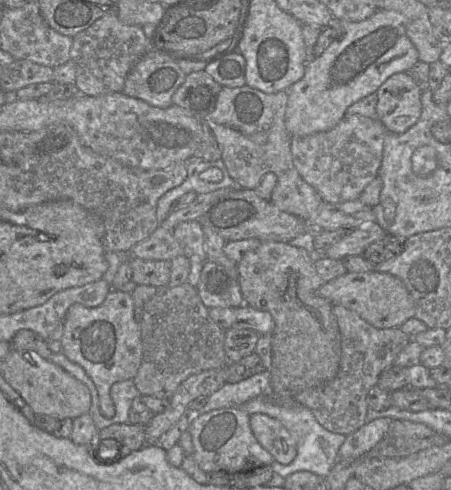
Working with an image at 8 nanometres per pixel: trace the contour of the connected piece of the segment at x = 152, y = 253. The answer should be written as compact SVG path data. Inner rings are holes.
M162 226L145 240L136 244L130 250L130 258L140 258L143 260L165 260L171 261L175 257L185 255L184 248L169 231Z

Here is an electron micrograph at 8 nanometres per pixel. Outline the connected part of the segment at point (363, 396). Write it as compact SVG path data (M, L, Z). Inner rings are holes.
M333 305L333 314L341 335L338 373L322 386L295 393L294 399L308 408L326 430L347 436L366 424L369 391L377 386L381 373L394 364L398 354L410 343L411 337L400 328L377 329L341 305Z

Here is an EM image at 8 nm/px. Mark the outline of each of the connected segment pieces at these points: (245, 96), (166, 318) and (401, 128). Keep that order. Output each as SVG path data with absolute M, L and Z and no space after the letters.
M250 86L222 87L215 109L206 123L219 145L221 159L230 177L241 189L255 190L267 173L277 177L270 201L280 210L307 221L324 203L316 190L296 170L291 153L291 136L285 125L288 91L264 93Z
M189 282L173 288L137 285L131 296L143 344L142 363L133 379L141 396L170 400L191 375L230 363L224 351L226 330L212 320L197 288Z
M406 72L391 75L376 93L377 116L387 131L403 134L418 121L421 90Z

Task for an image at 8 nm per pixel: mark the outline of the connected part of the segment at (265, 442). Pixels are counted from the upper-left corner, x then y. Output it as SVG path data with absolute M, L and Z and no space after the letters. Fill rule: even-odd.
M262 413L252 414L250 428L259 444L275 461L288 465L295 459L296 439L279 420Z

